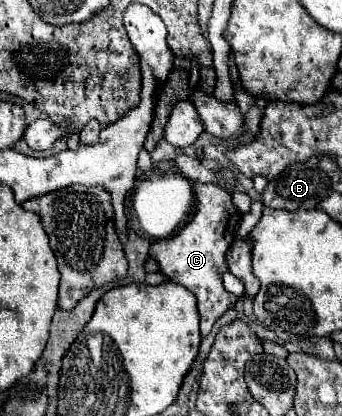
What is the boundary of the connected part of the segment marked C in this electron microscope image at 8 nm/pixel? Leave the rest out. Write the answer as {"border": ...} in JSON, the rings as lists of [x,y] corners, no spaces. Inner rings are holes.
{"border":[[[194,185],[194,195],[196,195],[196,215],[192,217],[192,221],[178,235],[172,235],[162,241],[154,241],[150,245],[148,257],[158,263],[160,271],[172,283],[182,285],[196,295],[200,333],[204,337],[208,335],[216,319],[222,317],[239,300],[222,287],[222,273],[226,271],[224,255],[234,241],[234,231],[238,227],[240,215],[234,209],[230,193],[226,193],[218,185]]]}

